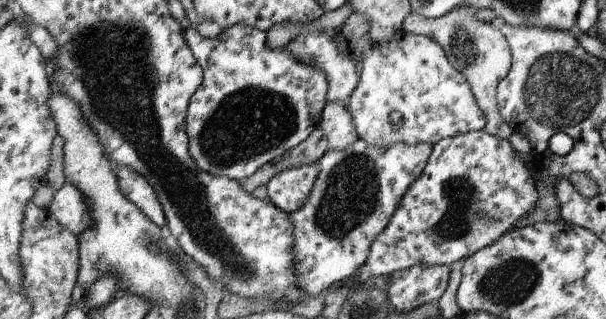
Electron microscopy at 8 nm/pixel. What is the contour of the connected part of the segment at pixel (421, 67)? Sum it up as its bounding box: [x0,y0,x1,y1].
[348,31,487,148]

